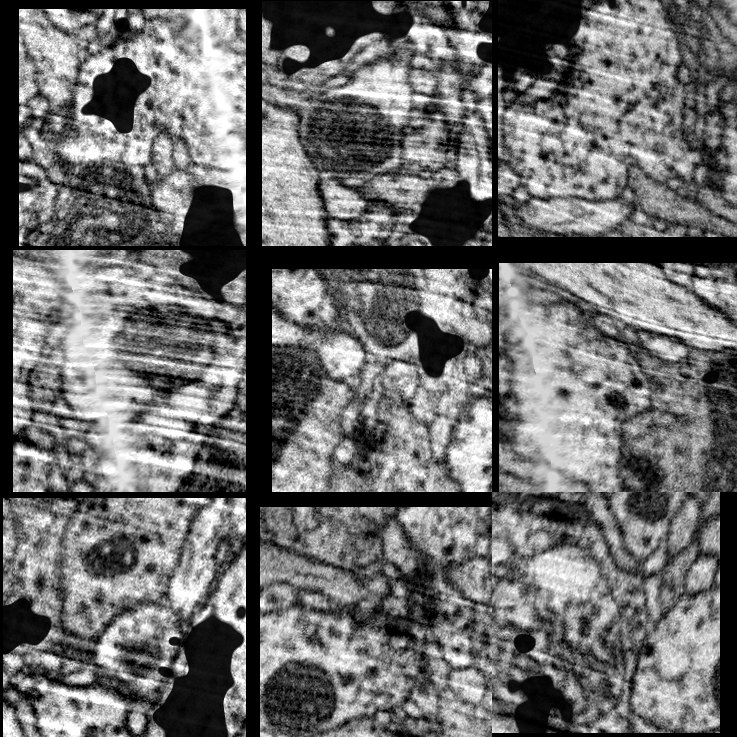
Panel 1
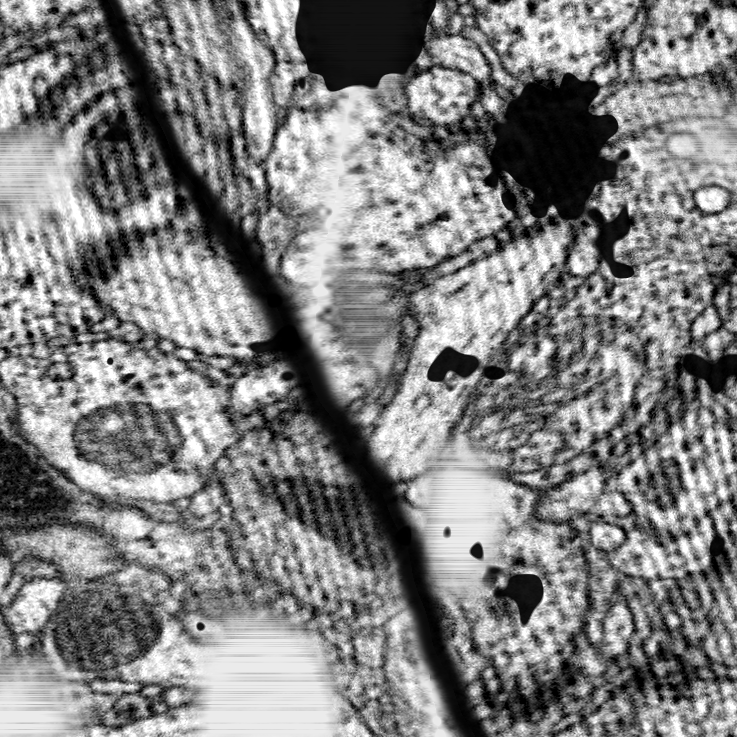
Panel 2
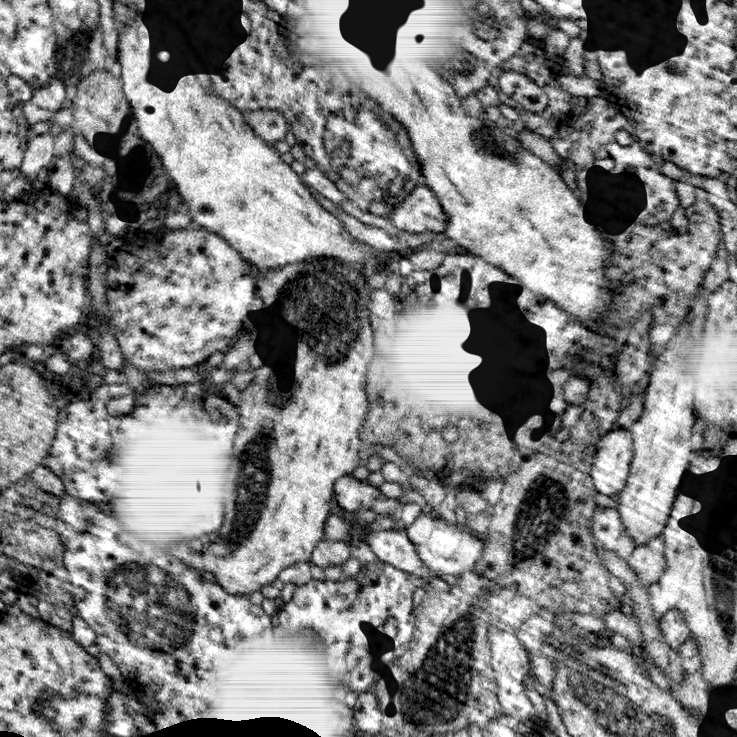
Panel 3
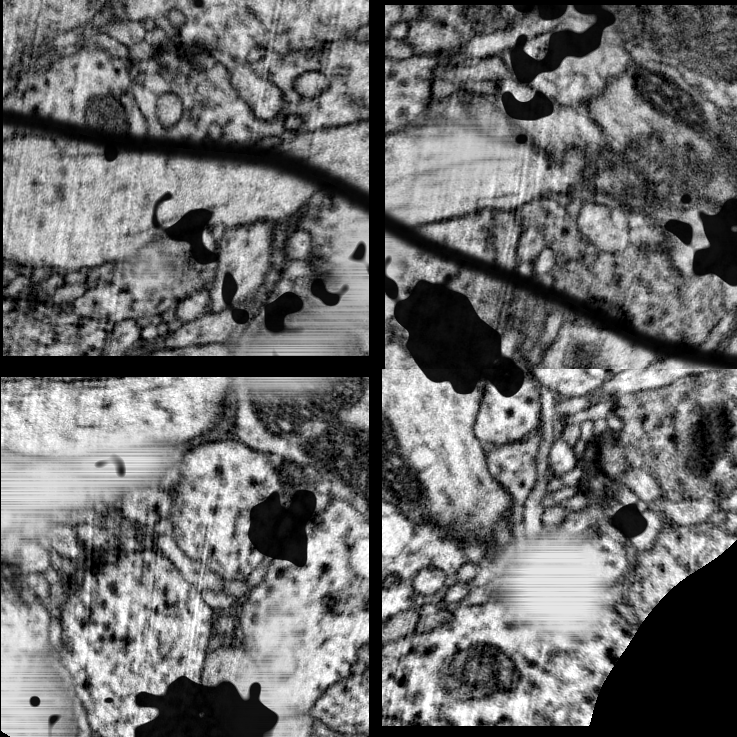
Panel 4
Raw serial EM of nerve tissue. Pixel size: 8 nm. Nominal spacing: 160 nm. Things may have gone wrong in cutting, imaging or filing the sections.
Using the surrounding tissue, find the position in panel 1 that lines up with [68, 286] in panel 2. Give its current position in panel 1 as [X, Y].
[235, 721]

